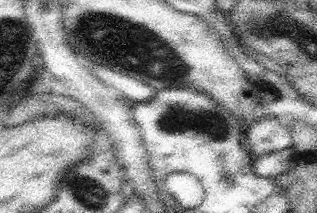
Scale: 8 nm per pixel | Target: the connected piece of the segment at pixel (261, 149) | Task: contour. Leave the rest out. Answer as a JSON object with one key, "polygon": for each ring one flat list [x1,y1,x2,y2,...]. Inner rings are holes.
{"polygon":[[263,116,263,118,250,124,250,128,244,129,250,147,251,155,256,158,265,153,282,151,292,145,292,127,283,127,276,116]]}

